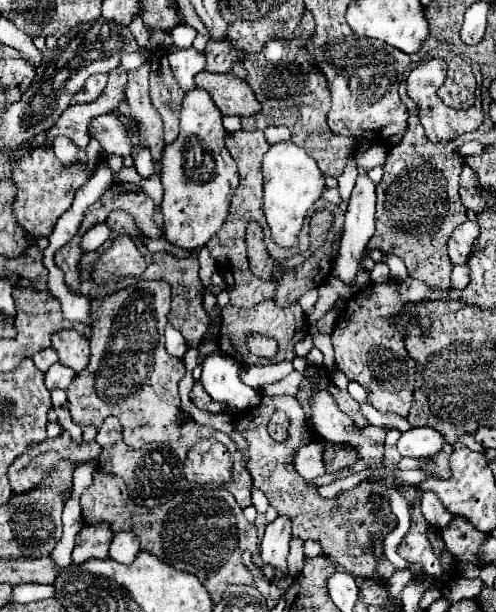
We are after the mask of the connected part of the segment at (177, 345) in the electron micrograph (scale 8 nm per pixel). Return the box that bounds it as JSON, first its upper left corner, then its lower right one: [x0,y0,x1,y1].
[165,330,187,358]

